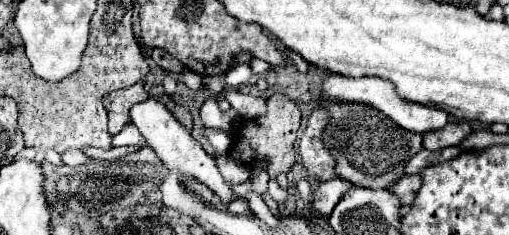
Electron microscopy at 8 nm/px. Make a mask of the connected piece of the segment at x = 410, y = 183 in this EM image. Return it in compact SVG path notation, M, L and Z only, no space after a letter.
M420 174L400 178L396 184L390 186L390 190L400 196L402 204L412 204L416 194L418 194L418 190L420 190Z

